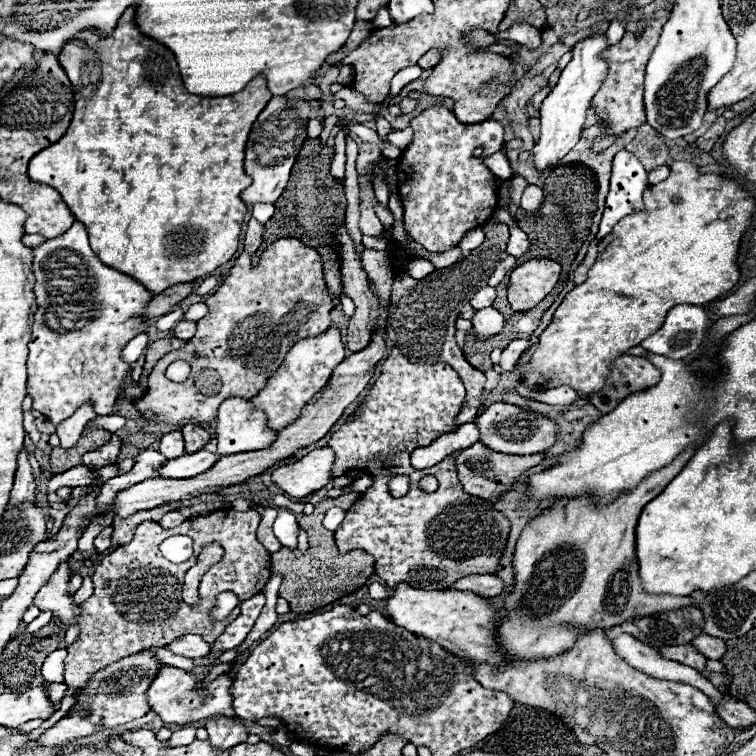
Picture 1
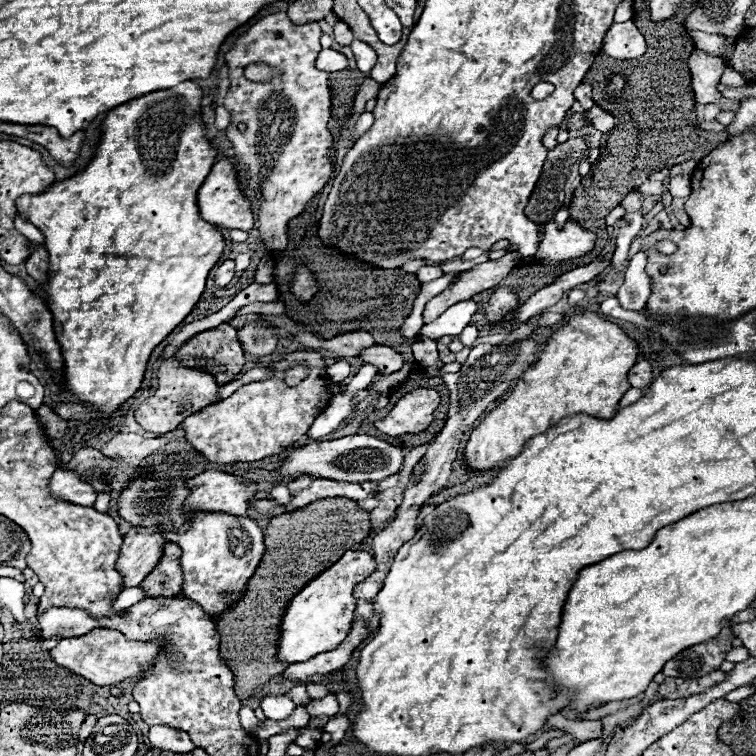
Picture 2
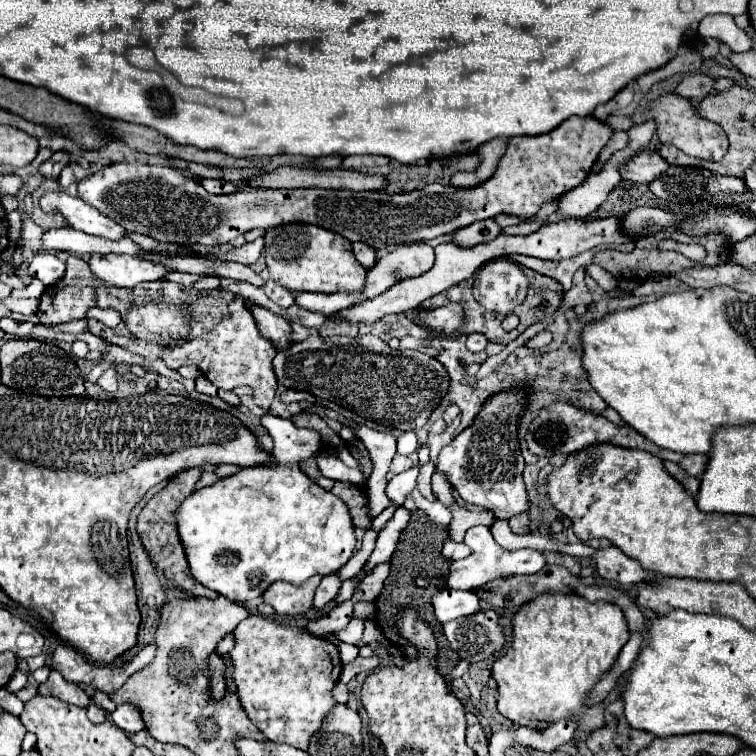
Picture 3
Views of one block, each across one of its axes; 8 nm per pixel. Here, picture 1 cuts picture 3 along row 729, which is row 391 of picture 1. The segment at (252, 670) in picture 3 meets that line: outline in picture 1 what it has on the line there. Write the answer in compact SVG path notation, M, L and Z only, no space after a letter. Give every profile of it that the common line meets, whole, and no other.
M330 328L320 336L304 338L296 342L286 354L282 366L276 370L276 374L268 378L266 386L252 398L254 408L266 414L268 428L272 428L274 432L280 432L284 426L292 424L300 416L300 410L310 402L310 398L326 386L332 370L344 358L346 358L346 346L344 346L342 332L338 328Z

